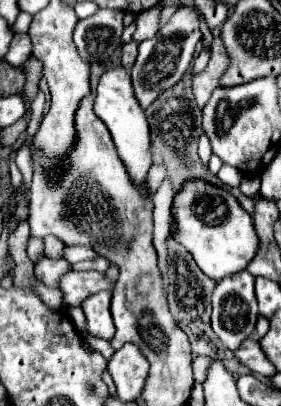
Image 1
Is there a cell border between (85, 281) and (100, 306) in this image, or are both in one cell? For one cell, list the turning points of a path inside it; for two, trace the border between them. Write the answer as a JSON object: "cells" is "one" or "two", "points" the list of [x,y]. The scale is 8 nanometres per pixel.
{"cells":"two","points":[[81,306],[82,302],[85,300],[85,297],[88,297],[89,295],[94,295],[98,292],[103,291],[108,291],[112,293]]}

